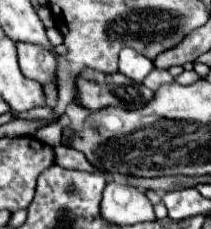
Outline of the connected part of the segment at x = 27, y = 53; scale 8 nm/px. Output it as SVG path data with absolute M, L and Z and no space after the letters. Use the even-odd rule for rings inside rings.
M16 43L18 47L18 61L20 69L26 77L38 81L46 89L46 99L56 101L58 91L56 85L52 85L52 77L56 73L56 57L46 47L34 45L34 43Z

